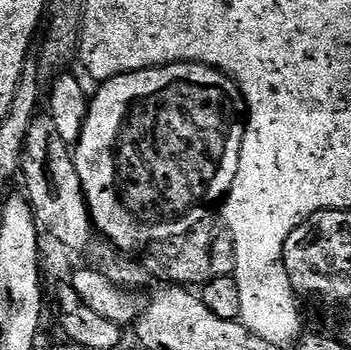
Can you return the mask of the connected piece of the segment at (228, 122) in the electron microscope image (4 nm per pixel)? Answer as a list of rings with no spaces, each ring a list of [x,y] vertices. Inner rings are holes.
[[[169,63],[166,67],[146,67],[142,71],[132,71],[129,75],[116,75],[101,82],[100,87],[91,96],[88,105],[88,116],[79,141],[74,145],[74,158],[78,177],[82,181],[84,201],[92,218],[93,228],[109,239],[111,246],[120,253],[140,251],[151,243],[168,243],[179,241],[189,235],[195,227],[201,226],[212,206],[219,204],[232,187],[238,173],[238,161],[242,153],[242,141],[246,130],[246,104],[244,95],[228,75],[223,75],[217,67],[207,67],[205,63]]]

